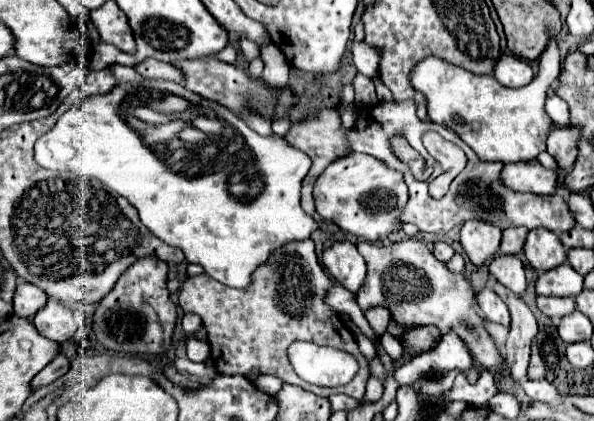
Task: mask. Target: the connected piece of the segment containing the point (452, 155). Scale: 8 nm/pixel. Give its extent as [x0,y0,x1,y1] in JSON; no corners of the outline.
[423,132,467,199]

